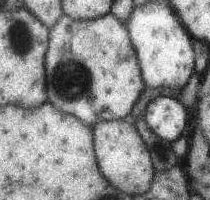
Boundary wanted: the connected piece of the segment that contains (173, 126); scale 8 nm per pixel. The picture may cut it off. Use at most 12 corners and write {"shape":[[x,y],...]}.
{"shape":[[158,96],[143,118],[172,143],[188,127],[188,110],[178,98]]}

